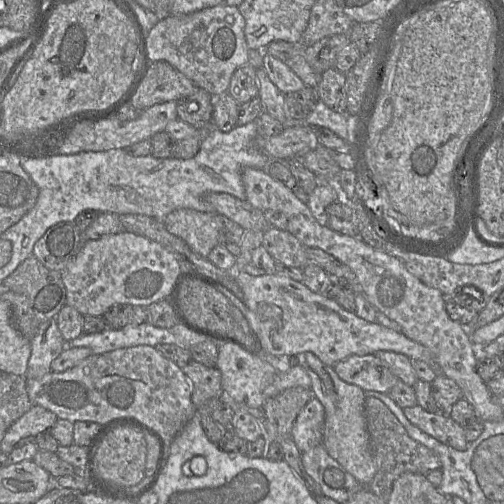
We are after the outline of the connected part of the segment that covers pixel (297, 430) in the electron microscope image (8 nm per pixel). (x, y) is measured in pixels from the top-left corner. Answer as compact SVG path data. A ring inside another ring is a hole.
M314 395L297 415L290 433L301 453L322 444L324 422L324 407Z

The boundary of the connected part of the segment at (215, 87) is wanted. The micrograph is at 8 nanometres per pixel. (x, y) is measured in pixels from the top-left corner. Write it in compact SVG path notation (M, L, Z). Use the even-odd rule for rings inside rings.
M219 4L189 14L169 15L147 33L152 62L165 61L212 96L228 92L233 73L249 63L245 19L236 6Z

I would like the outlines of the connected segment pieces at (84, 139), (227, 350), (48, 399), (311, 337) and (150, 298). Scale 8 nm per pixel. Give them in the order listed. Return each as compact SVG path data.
M168 101L155 104L143 111L139 117L131 121L121 121L117 117L96 122L84 121L77 124L65 137L58 147L58 155L69 155L80 152L99 152L112 149L127 149L132 145L147 139L155 134L164 132L166 125L178 119L177 101Z
M239 341L220 342L215 367L221 373L223 392L235 401L252 408L262 408L269 398L288 388L311 388L311 379L301 365L288 369L277 369L259 354L247 350Z
M138 345L93 354L63 372L49 372L38 379L26 380L26 391L32 405L53 412L58 419L90 421L106 426L116 420L129 419L151 428L164 443L171 443L185 424L196 414L192 403L192 384L182 369L164 357L155 347Z
M244 271L234 273L244 295L243 302L248 308L246 319L253 337L251 349L259 347L262 352L277 357L311 352L329 366L351 355L375 354L378 351L393 351L411 360L424 362L432 359L428 348L402 332L387 328L377 321L366 321L355 312L345 310L333 299L311 291L302 282L277 273L262 276L252 276Z
M123 231L83 241L77 253L60 272L66 290L66 304L82 315L102 316L116 304L147 307L168 299L172 285L182 271L175 255L149 238Z

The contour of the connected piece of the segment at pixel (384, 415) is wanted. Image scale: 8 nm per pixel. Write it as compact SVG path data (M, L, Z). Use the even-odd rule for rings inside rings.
M367 397L364 400L364 418L369 438L369 449L376 464L376 473L367 488L387 502L394 481L403 473L412 472L426 475L431 470L441 469L437 454L412 439L397 417L379 399Z

